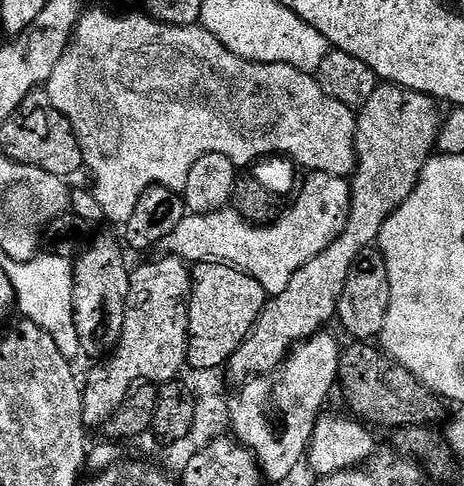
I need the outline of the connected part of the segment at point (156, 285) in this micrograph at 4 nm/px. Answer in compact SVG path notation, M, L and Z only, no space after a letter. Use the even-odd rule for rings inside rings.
M162 258L143 263L130 272L131 288L119 342L103 364L108 363L82 384L83 426L88 429L102 428L136 385L170 383L178 380L179 371L187 366L191 267L182 259Z

